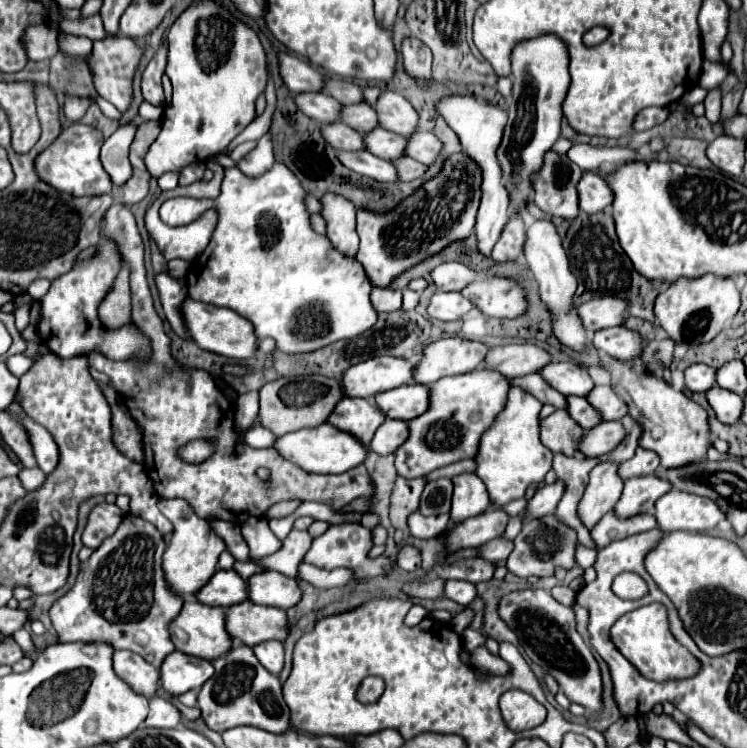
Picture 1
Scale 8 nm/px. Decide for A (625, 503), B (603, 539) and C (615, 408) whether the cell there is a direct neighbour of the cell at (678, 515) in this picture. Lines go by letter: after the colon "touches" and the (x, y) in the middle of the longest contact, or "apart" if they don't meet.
A: touches (658, 498)
B: touches (655, 520)
C: apart

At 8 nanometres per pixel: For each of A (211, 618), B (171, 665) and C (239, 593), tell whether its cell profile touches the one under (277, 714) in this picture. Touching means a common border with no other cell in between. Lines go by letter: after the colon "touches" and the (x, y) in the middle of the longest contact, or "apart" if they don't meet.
A: touches (225, 653)
B: touches (209, 677)
C: apart

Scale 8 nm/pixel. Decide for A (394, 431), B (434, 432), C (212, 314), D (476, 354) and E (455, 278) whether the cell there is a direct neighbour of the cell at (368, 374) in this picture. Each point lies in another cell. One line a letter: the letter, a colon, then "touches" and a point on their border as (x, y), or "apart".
A: apart
B: apart
C: apart
D: touches (413, 372)
E: apart

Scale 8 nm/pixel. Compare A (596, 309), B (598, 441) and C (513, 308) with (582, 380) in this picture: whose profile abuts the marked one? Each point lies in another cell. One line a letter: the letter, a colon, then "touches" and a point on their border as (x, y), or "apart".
A: apart
B: apart
C: apart

